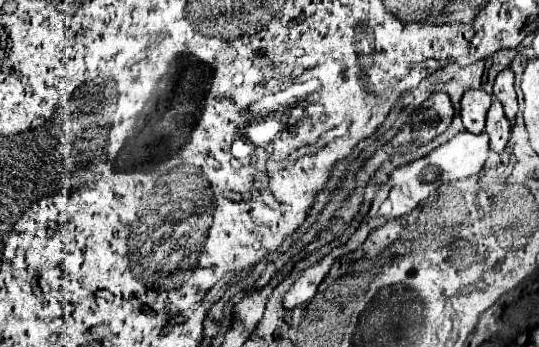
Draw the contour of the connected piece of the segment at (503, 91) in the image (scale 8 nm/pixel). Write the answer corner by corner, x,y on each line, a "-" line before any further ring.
505,68
503,72
497,74
495,84
493,84
493,94
503,104
505,116
511,124
515,124
515,114
517,114
517,96
515,96
513,80
515,80
513,72
509,68

